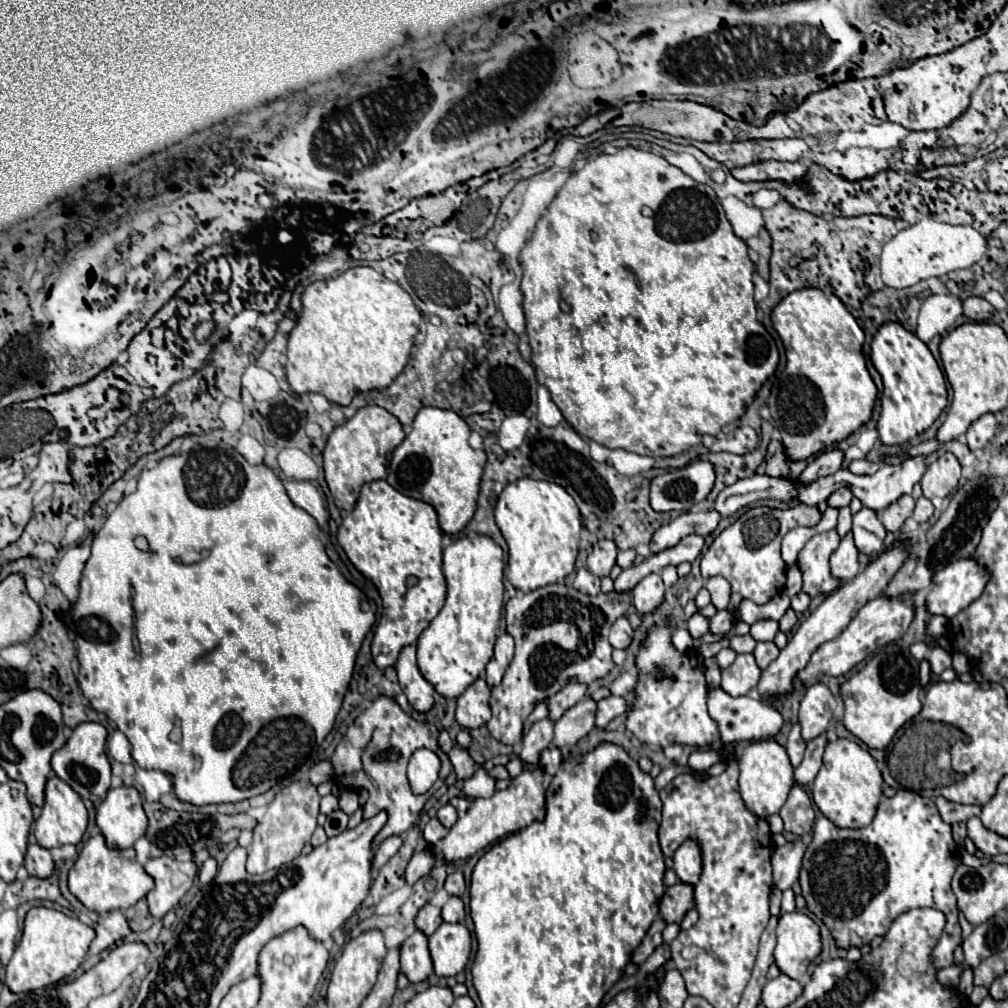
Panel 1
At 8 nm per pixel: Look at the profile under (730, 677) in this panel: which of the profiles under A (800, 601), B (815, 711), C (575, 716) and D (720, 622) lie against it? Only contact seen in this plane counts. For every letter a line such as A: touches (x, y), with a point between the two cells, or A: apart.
A: apart
B: apart
C: apart
D: apart

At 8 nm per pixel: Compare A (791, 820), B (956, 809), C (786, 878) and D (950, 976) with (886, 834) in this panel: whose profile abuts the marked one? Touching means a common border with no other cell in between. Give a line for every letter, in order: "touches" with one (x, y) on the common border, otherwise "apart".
A: touches (812, 827)
B: touches (940, 814)
C: touches (801, 861)
D: touches (944, 967)

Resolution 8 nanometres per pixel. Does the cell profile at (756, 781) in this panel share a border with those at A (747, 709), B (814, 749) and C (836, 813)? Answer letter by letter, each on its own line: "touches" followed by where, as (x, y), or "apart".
A: touches (757, 740)
B: touches (792, 776)
C: apart

